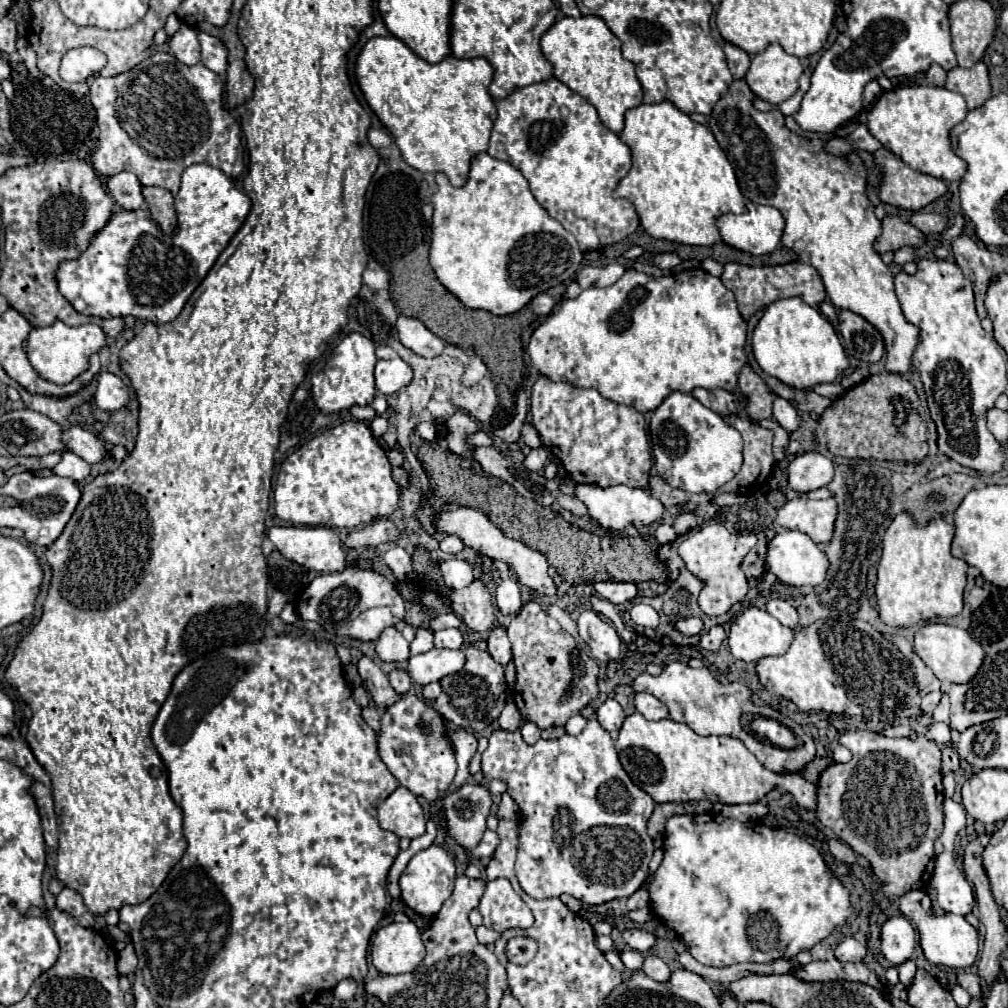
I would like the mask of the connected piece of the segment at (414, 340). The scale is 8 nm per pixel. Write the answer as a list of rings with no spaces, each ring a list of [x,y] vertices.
[[[399,315],[397,331],[399,331],[401,343],[419,357],[429,359],[429,357],[437,357],[443,353],[443,347],[445,347],[443,339],[433,335],[419,319]]]

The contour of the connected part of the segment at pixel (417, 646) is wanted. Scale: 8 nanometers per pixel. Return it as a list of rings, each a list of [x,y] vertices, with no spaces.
[[[417,627],[415,631],[415,639],[409,643],[411,647],[411,655],[419,655],[419,653],[425,653],[433,647],[433,633],[425,627]]]

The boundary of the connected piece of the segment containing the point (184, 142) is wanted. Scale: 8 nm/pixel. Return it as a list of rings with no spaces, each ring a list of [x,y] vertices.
[[[155,53],[151,55],[149,59],[145,59],[143,63],[139,63],[137,67],[133,67],[131,71],[127,73],[121,73],[117,77],[111,77],[111,79],[105,79],[105,77],[95,77],[93,83],[91,83],[91,91],[89,91],[89,97],[91,97],[91,105],[95,107],[95,113],[97,113],[97,127],[99,127],[99,135],[97,135],[97,143],[95,143],[95,149],[91,151],[91,161],[93,161],[93,167],[97,171],[99,177],[111,177],[111,175],[117,175],[121,171],[131,171],[139,177],[139,181],[143,185],[157,185],[157,187],[165,187],[169,189],[173,195],[177,195],[179,191],[179,183],[181,183],[181,173],[189,167],[189,165],[195,165],[195,163],[207,163],[211,167],[217,167],[221,169],[229,179],[237,179],[243,171],[243,145],[241,145],[241,129],[237,125],[237,121],[231,117],[231,113],[225,107],[223,103],[223,77],[213,73],[211,69],[207,69],[203,63],[197,63],[193,67],[187,67],[187,65],[181,65],[171,53]]]

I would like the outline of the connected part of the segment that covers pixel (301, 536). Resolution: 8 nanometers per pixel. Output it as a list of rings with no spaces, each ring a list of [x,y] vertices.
[[[291,525],[271,527],[269,539],[283,557],[299,563],[301,567],[305,567],[309,571],[333,573],[333,571],[341,571],[341,569],[351,565],[347,561],[347,549],[339,541],[339,535],[329,527],[291,527]]]

